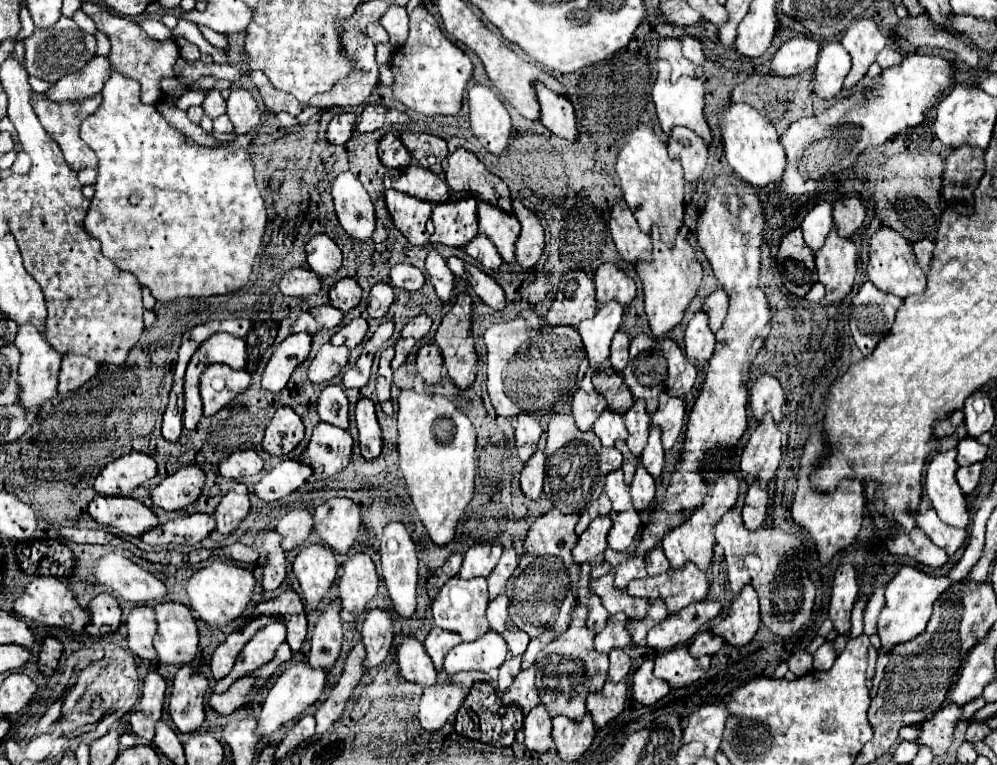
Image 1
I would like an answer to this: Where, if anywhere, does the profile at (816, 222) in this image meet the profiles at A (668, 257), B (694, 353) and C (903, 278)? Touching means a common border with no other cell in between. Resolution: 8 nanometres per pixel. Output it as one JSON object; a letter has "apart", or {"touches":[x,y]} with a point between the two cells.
{"A":"apart","B":"apart","C":"apart"}

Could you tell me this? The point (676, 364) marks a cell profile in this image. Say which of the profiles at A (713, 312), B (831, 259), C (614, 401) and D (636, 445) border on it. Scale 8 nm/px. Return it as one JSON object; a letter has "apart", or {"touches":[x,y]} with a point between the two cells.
{"A":"apart","B":"apart","C":{"touches":[627,385]},"D":{"touches":[645,405]}}

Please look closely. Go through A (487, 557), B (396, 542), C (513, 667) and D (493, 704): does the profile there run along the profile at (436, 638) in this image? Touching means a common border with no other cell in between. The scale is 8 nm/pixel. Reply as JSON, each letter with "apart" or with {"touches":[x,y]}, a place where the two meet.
{"A":"apart","B":"apart","C":"apart","D":"apart"}

